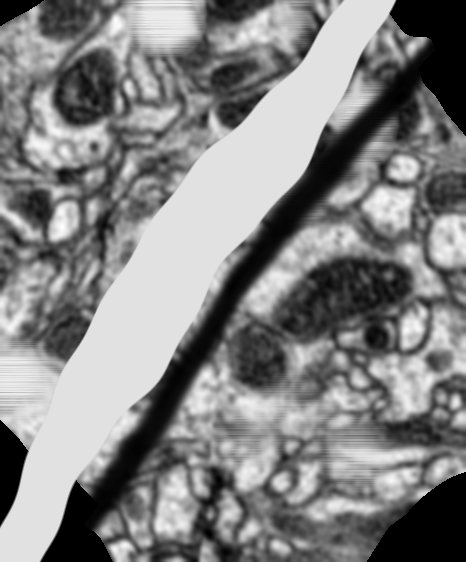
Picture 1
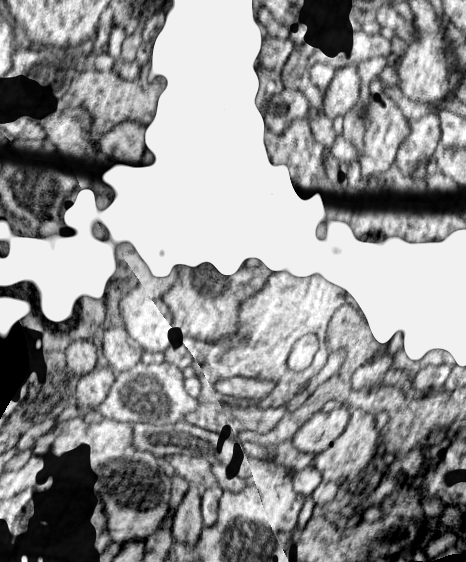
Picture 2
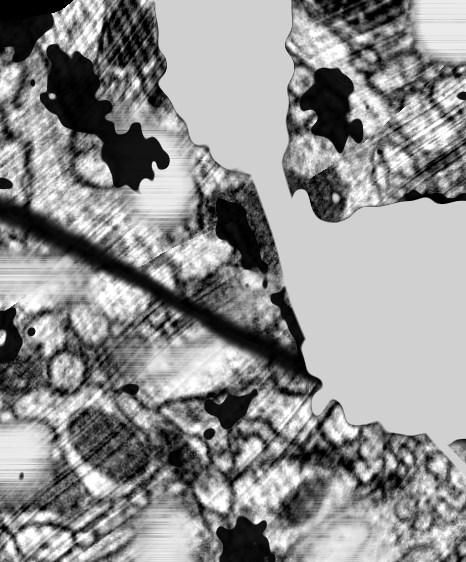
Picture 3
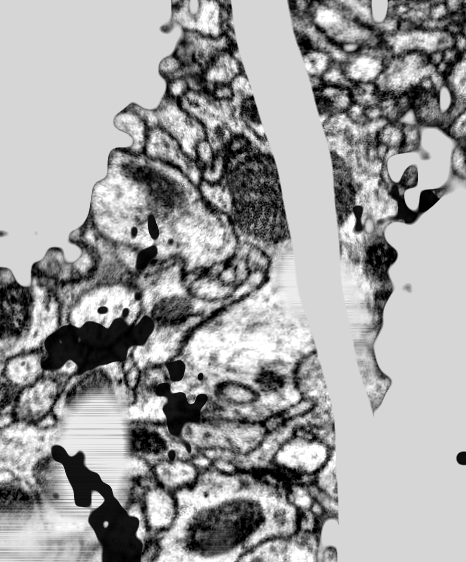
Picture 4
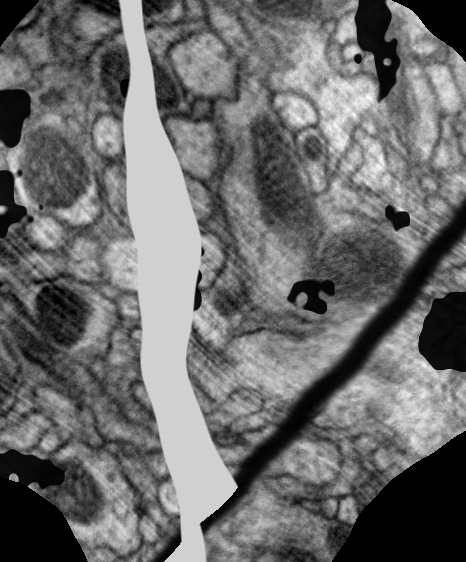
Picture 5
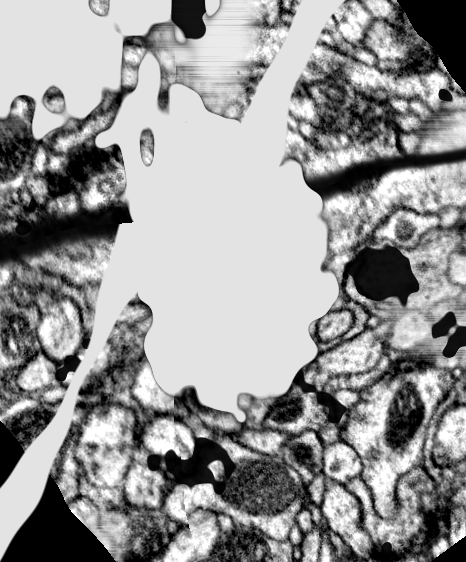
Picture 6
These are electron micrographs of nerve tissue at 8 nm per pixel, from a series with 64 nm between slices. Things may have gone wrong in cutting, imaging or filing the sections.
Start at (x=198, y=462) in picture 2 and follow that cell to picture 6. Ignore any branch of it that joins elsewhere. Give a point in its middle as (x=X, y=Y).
(x=265, y=441)

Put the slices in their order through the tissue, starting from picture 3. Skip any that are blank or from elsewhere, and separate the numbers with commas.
3, 6, 4, 2, 5, 1

